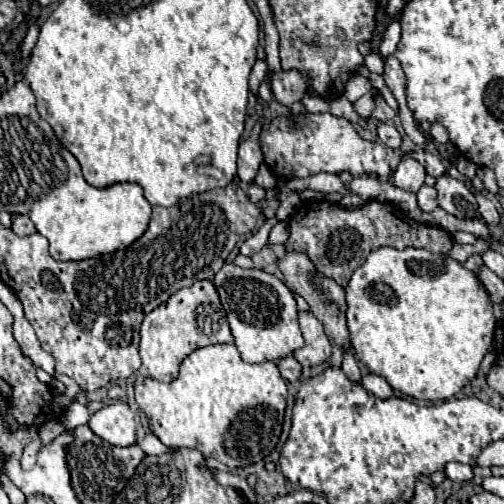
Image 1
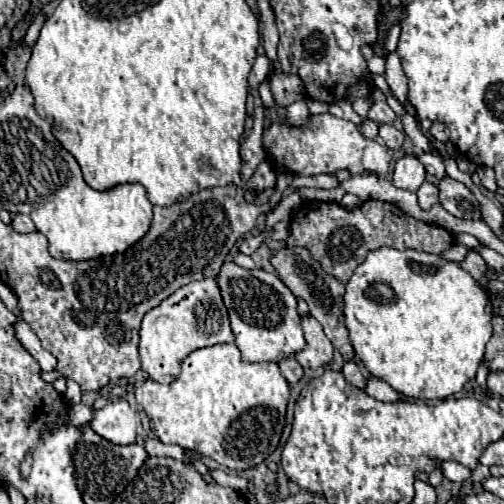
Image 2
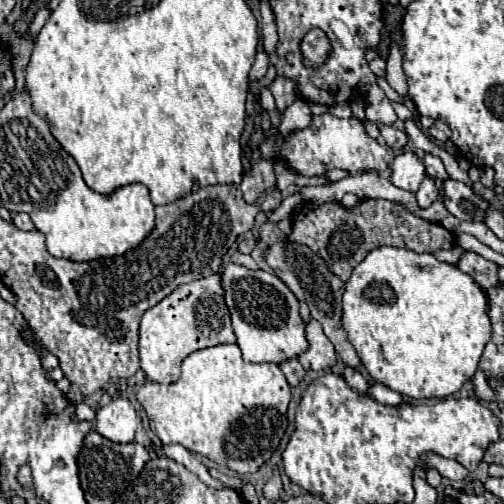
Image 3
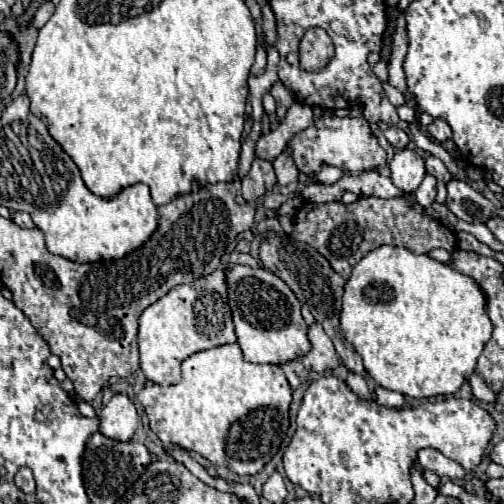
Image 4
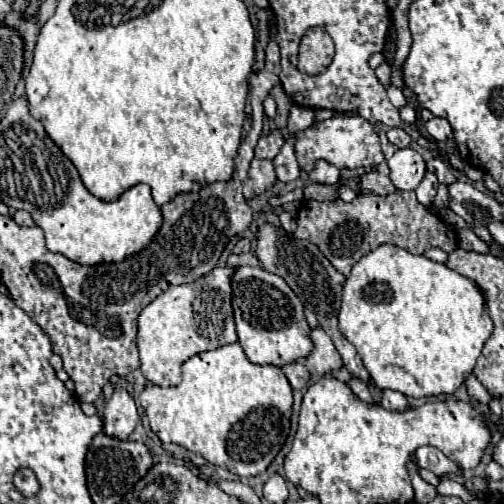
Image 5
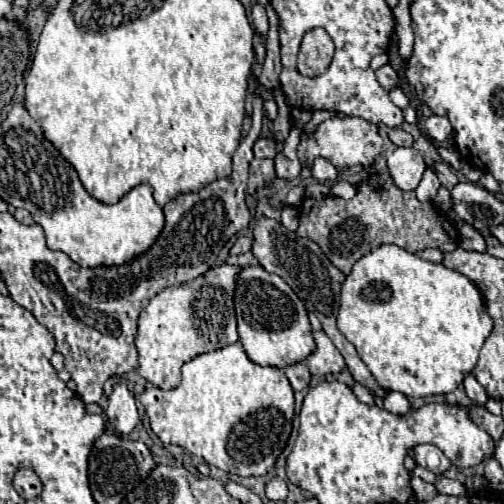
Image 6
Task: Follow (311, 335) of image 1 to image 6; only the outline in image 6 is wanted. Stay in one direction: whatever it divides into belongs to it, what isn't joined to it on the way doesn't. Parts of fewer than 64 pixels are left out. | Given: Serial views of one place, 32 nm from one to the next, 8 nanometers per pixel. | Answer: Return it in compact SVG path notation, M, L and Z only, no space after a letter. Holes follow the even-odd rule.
M324 330L314 332L314 342L316 342L316 350L304 360L304 364L314 376L336 374L346 368L342 354L336 350L336 346L332 344L332 340L326 336Z

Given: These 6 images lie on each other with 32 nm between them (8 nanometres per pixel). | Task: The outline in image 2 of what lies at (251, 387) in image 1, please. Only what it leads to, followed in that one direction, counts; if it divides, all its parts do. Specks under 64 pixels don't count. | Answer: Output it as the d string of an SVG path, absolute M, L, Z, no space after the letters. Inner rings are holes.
M216 344L192 352L182 362L178 380L170 384L160 384L146 378L144 382L135 385L136 402L144 408L146 416L150 418L150 428L160 438L160 442L196 450L230 470L246 470L256 466L274 452L280 442L280 430L284 430L288 396L288 382L280 374L278 364L248 364L240 358L236 344Z

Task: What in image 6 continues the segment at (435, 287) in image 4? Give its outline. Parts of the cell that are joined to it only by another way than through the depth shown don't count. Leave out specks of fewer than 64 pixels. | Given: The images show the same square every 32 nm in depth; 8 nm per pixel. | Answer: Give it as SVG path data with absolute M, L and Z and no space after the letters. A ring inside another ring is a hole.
M380 246L362 256L346 276L340 294L338 330L356 346L360 358L384 390L422 398L454 392L478 362L480 348L492 332L492 318L482 306L482 294L466 276L444 264L422 260L398 246Z

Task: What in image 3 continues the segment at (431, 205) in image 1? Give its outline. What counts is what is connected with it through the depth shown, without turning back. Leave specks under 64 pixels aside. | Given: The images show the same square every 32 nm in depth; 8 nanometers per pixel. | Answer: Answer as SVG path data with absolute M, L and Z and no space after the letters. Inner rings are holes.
M426 178L416 192L416 198L418 198L420 208L430 208L430 204L438 200L438 188L434 186L434 180Z

